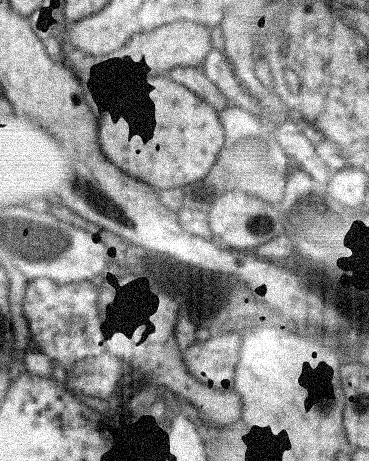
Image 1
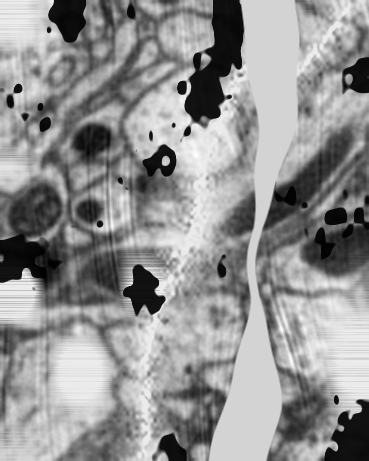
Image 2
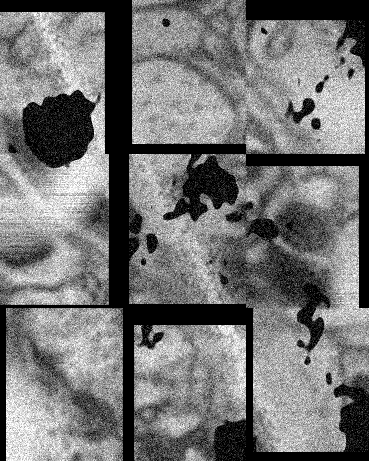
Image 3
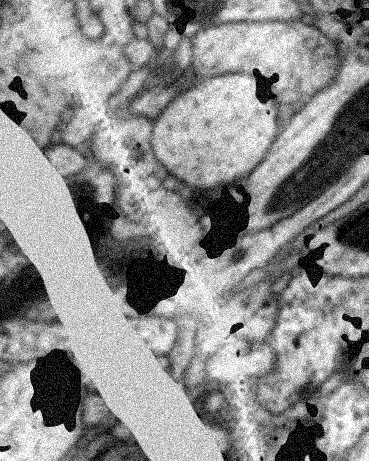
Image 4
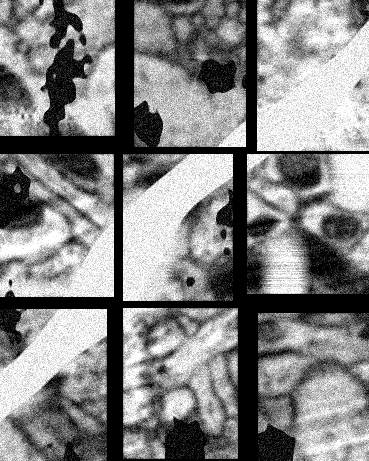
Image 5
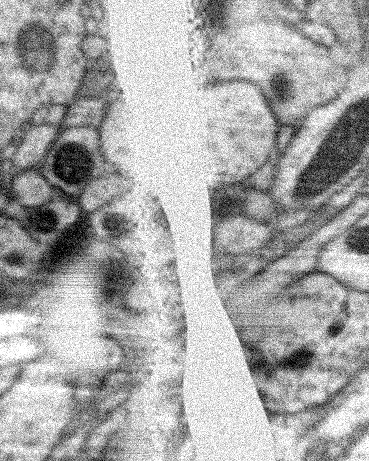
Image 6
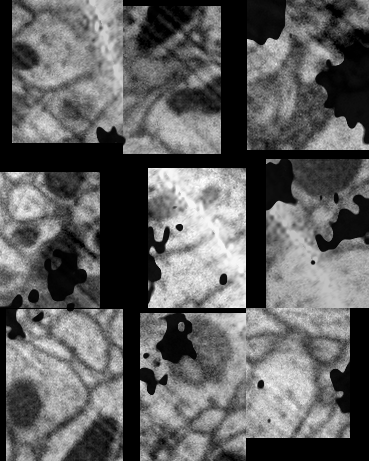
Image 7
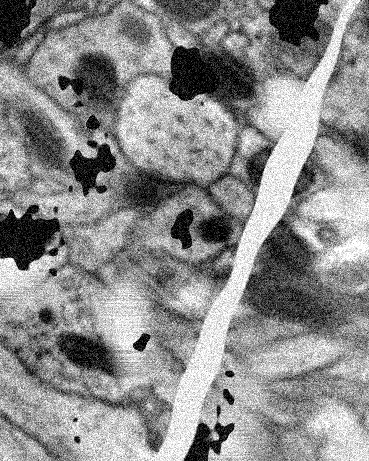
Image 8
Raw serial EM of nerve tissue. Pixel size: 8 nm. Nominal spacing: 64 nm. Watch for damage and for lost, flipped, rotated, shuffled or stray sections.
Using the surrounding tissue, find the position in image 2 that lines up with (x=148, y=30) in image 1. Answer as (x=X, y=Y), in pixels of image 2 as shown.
(x=205, y=17)

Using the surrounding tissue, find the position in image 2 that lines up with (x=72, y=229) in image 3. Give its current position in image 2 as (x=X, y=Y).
(x=285, y=235)

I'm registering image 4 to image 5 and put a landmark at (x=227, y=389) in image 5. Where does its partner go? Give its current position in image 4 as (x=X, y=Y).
(x=175, y=355)

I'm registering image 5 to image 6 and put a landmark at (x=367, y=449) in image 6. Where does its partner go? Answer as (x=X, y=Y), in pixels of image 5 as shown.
(x=36, y=460)

